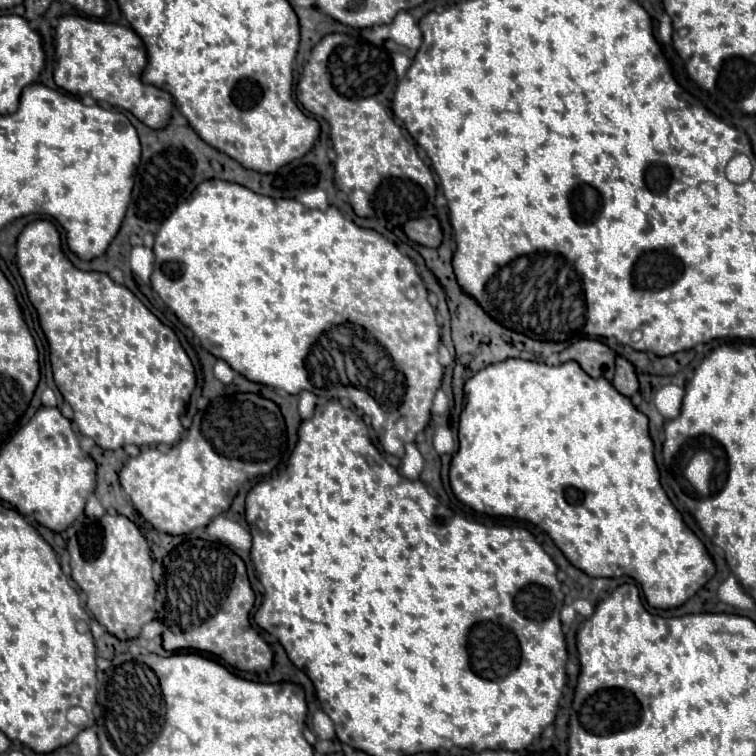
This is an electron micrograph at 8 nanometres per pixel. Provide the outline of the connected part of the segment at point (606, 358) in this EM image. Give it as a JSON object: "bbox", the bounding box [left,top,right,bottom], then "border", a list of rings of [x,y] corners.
{"bbox":[560,338,616,380],"border":[[[582,338],[560,352],[560,362],[576,360],[588,376],[604,376],[606,380],[612,380],[614,376],[614,358],[616,354],[604,342],[592,338]]]}

